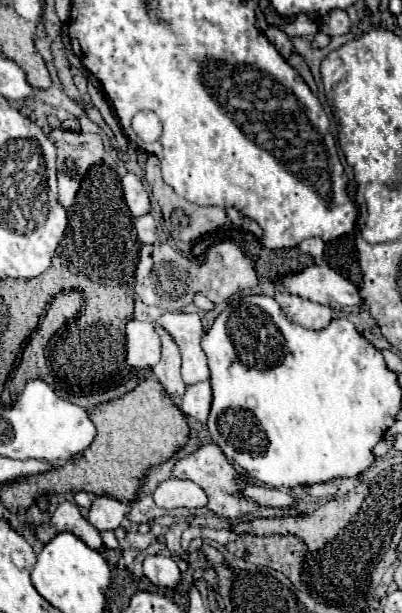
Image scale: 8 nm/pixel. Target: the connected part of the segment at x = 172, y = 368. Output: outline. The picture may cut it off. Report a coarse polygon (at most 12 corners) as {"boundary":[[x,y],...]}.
{"boundary":[[156,323],[162,359],[152,371],[174,401],[186,385],[180,377],[180,349]]}

